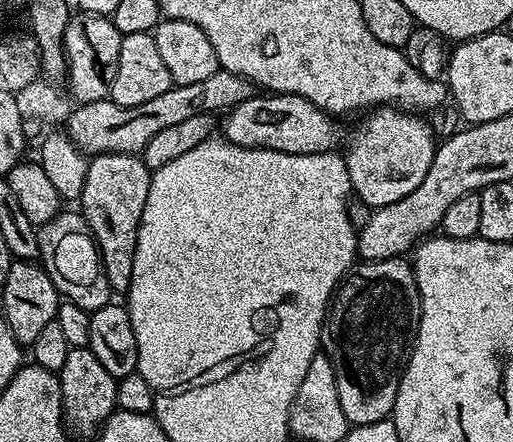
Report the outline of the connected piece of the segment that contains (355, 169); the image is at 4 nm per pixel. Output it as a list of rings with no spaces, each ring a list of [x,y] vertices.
[[[393,105],[371,110],[366,117],[354,140],[344,150],[344,158],[353,194],[357,198],[359,195],[367,203],[367,208],[373,209],[392,205],[392,201],[400,201],[400,197],[408,197],[408,193],[424,181],[424,173],[428,173],[434,160],[436,138],[421,114]]]

